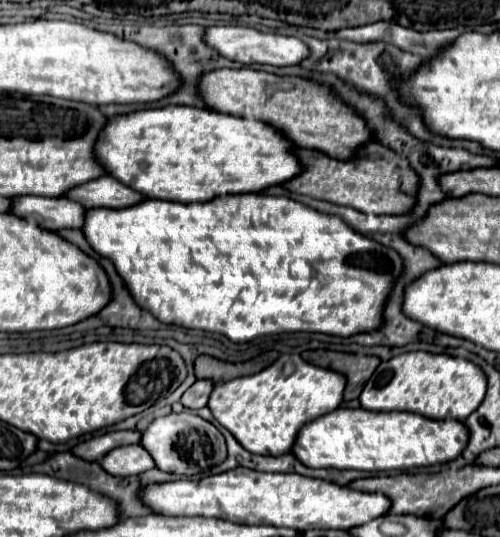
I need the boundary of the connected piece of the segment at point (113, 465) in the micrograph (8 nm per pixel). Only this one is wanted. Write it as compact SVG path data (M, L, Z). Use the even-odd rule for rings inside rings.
M124 445L110 451L100 461L100 467L114 477L126 477L126 475L140 475L152 469L154 461L150 461L150 455L140 445Z

